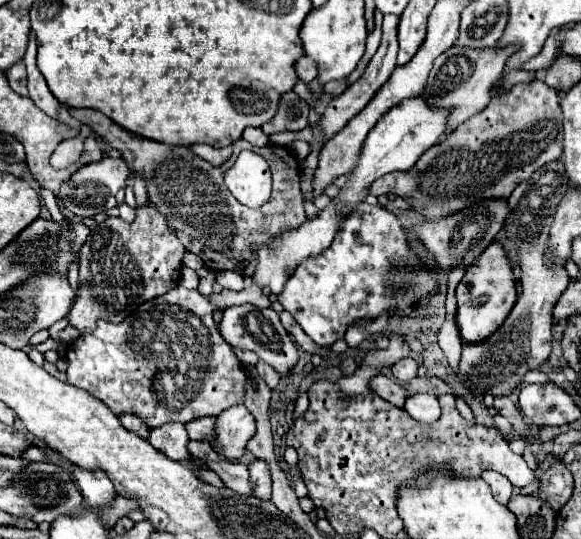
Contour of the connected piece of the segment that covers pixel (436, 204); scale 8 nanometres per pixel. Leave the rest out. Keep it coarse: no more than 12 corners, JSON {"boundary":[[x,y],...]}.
{"boundary":[[517,83],[369,185],[429,221],[563,153],[559,91]]}

